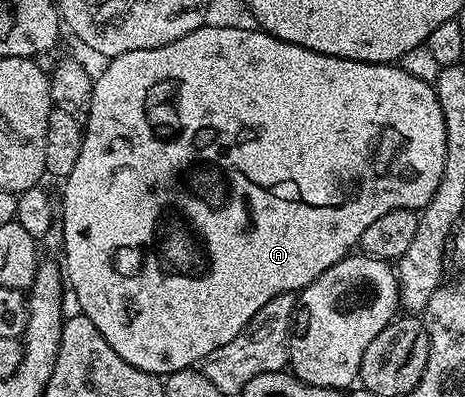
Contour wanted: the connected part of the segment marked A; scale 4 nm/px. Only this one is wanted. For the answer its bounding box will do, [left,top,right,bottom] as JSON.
[59,26,447,377]

